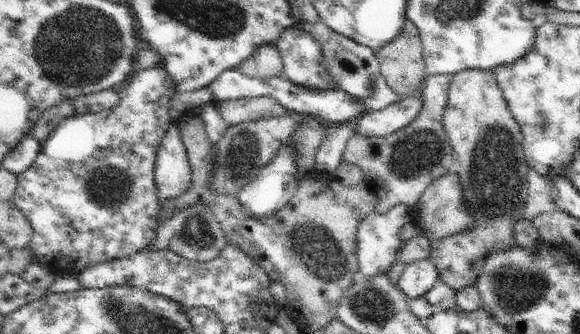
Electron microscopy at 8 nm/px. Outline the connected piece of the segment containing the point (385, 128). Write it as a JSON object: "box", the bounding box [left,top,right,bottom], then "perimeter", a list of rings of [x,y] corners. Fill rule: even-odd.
{"box":[354,94,422,138],"perimeter":[[[417,94],[403,97],[400,102],[390,104],[388,108],[366,113],[358,119],[354,132],[366,138],[383,137],[410,124],[422,108],[422,97]]]}

